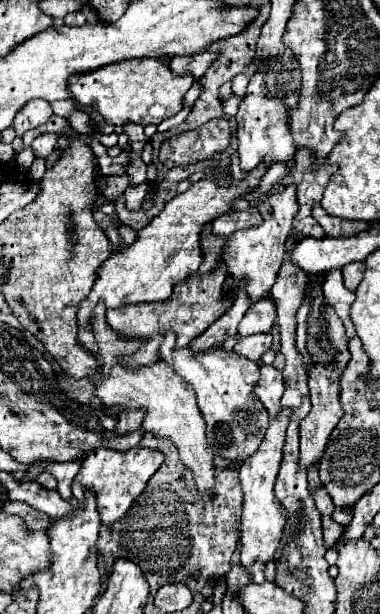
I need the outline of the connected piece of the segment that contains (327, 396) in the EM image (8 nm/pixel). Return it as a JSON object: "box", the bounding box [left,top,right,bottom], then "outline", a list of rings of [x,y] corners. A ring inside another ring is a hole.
{"box":[299,306,349,470],"outline":[[[325,306],[323,310],[323,316],[325,316],[325,326],[329,330],[325,330],[325,336],[331,340],[331,344],[337,348],[337,356],[331,364],[323,364],[323,366],[317,366],[313,364],[311,370],[309,370],[309,390],[311,390],[311,412],[309,416],[301,422],[299,430],[301,430],[301,454],[299,454],[299,462],[301,462],[301,468],[309,470],[313,464],[319,464],[321,460],[321,454],[325,452],[325,446],[327,446],[327,440],[329,440],[329,434],[335,430],[337,422],[341,420],[341,402],[339,402],[339,394],[341,394],[341,386],[339,386],[339,380],[341,380],[341,374],[349,362],[349,350],[347,350],[347,336],[345,336],[345,328],[343,328],[343,322],[339,320],[339,316],[333,312],[331,306]]]}

